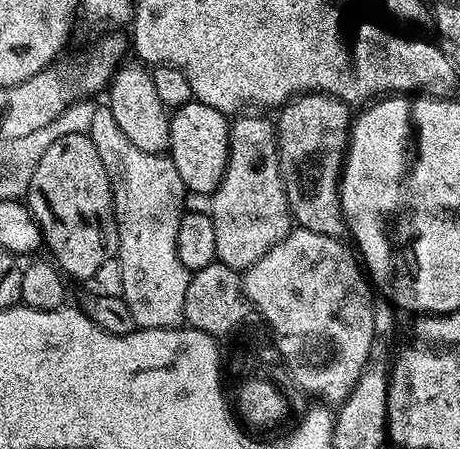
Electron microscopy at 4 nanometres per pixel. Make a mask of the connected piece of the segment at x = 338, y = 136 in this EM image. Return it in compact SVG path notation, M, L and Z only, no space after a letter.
M312 93L287 102L281 113L276 121L278 157L291 218L303 229L339 238L347 232L339 202L339 183L349 146L351 108L334 96Z

